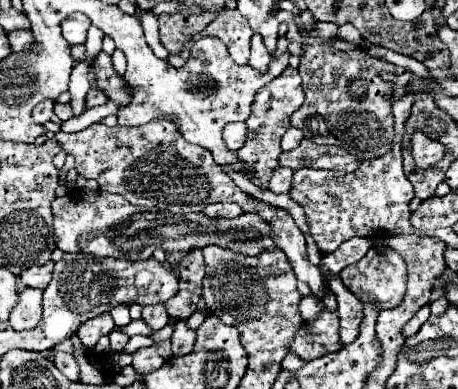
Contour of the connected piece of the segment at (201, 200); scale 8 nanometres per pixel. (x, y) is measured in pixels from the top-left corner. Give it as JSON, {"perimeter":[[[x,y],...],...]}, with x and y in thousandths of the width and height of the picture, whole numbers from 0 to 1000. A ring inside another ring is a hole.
{"perimeter":[[[345,303],[345,314],[323,314],[301,329],[236,329],[231,319],[214,314],[166,344],[144,344],[131,334],[118,360],[144,396],[157,396],[166,406],[166,437],[175,452],[210,463],[218,488],[262,499],[284,524],[345,535],[376,550],[410,550],[441,545],[463,519],[520,519],[533,545],[568,550],[581,571],[590,571],[590,581],[598,581],[598,617],[607,622],[607,638],[629,658],[646,715],[655,725],[668,725],[686,761],[707,766],[712,735],[703,720],[703,699],[694,694],[694,684],[677,679],[668,658],[664,602],[642,576],[633,550],[624,540],[603,540],[598,530],[576,519],[550,519],[541,499],[533,499],[502,463],[502,452],[485,442],[454,386],[406,365],[397,344],[389,344],[371,303]]]}

